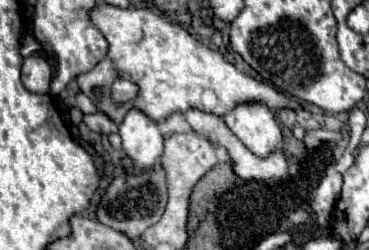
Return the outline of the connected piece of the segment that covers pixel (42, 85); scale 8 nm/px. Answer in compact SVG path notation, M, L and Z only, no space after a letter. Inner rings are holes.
M30 56L22 64L22 84L34 94L46 94L52 80L52 68L44 58Z

